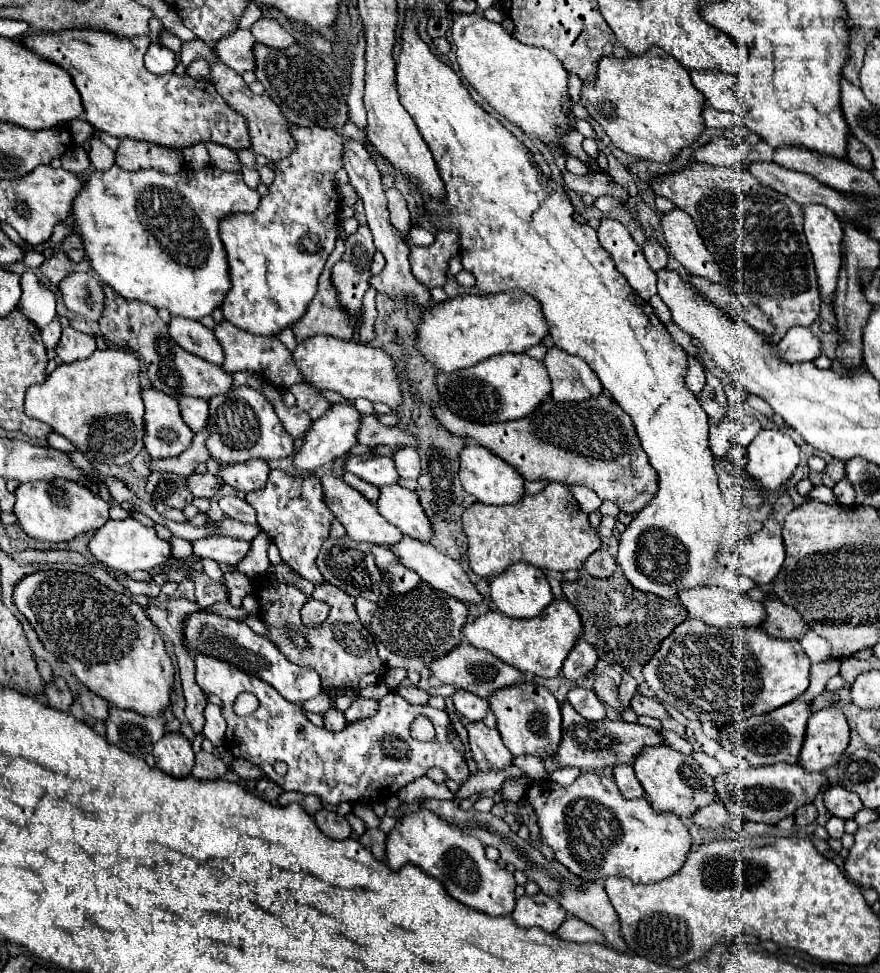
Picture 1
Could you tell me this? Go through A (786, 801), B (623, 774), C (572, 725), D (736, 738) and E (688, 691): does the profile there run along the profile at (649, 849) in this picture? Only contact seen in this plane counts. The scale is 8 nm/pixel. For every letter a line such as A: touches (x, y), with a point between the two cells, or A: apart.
A: apart
B: touches (622, 794)
C: touches (590, 771)
D: apart
E: apart

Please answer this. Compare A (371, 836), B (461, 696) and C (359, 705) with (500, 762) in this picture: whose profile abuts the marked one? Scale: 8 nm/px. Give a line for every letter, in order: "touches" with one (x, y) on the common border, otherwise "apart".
A: apart
B: touches (473, 721)
C: apart

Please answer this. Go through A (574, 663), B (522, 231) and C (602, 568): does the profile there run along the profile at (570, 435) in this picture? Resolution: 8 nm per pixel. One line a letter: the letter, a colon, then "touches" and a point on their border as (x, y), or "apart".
A: apart
B: touches (641, 446)
C: apart

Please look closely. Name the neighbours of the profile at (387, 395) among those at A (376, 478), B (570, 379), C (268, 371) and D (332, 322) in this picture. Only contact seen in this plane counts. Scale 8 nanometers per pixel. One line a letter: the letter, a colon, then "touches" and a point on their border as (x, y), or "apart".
A: apart
B: apart
C: touches (298, 368)
D: touches (328, 335)

